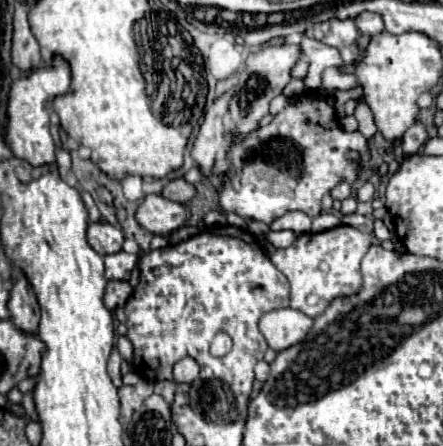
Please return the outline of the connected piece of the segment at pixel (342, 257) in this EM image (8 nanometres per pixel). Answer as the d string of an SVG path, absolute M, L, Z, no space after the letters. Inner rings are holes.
M340 225L340 227L328 229L328 231L322 231L322 233L304 233L304 235L296 237L296 241L290 247L278 249L270 259L290 281L290 307L302 311L308 317L318 317L330 305L332 299L356 295L362 289L360 261L366 255L370 245L372 245L372 235L362 233L348 225Z

